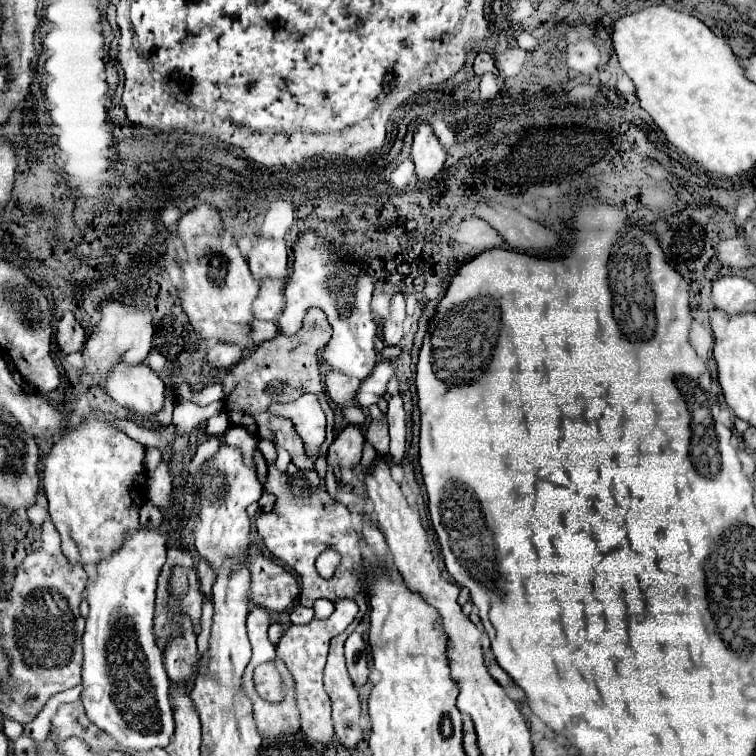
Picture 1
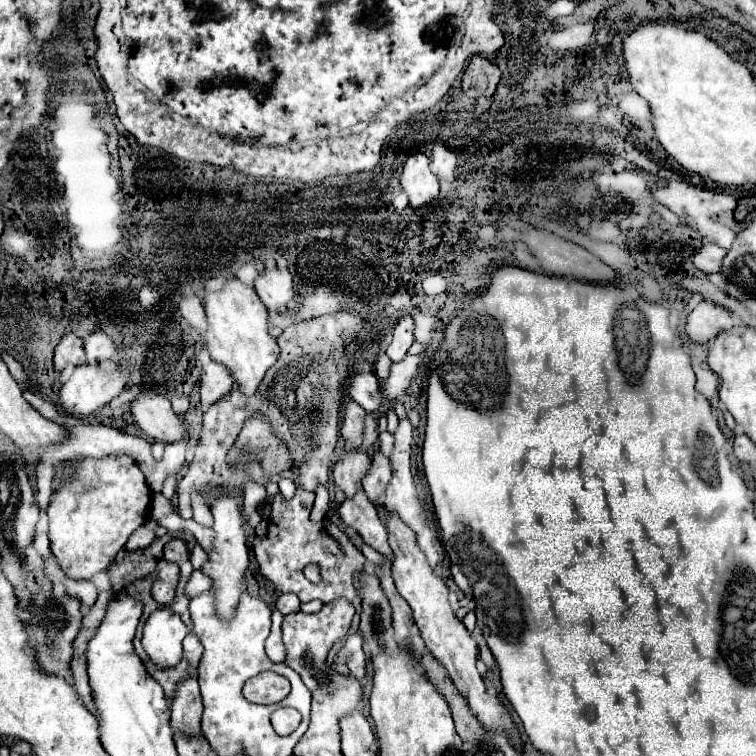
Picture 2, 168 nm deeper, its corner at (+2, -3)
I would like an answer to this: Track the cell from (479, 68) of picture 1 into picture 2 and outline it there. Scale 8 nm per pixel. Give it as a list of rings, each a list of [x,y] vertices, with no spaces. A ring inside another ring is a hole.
[[[473,57],[467,71],[463,73],[463,91],[477,97],[491,97],[501,81],[501,71],[495,63],[485,57]]]

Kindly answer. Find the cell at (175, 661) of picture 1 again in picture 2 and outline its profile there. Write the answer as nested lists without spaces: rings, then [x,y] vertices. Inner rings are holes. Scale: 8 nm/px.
[[[185,677],[171,699],[171,725],[173,729],[179,729],[183,733],[197,733],[201,725],[201,693],[197,677]]]

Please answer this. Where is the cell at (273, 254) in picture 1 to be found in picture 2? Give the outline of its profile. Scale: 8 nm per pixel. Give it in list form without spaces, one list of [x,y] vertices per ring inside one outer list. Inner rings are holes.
[[[265,265],[263,269],[259,269],[259,275],[255,279],[255,291],[269,309],[269,313],[289,311],[295,301],[291,273],[287,269],[281,269],[279,265]]]

